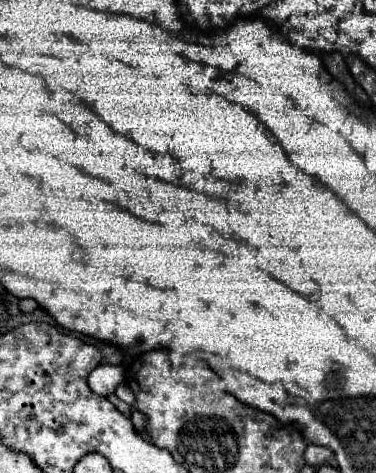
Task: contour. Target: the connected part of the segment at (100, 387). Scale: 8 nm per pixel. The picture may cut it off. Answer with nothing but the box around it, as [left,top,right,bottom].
[88,365,124,397]

